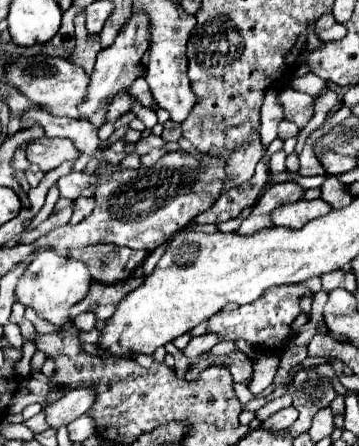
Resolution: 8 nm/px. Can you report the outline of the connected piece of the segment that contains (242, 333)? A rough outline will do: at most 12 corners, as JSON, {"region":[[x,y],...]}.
{"region":[[302,285],[208,319],[222,341],[278,351],[298,317]]}

